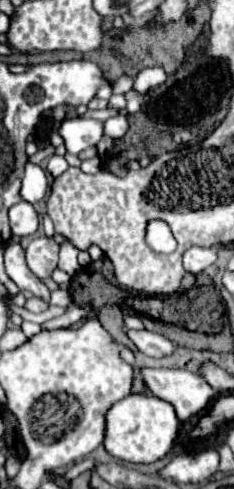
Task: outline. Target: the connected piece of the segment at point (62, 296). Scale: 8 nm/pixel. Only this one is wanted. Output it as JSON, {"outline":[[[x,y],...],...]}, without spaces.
{"outline":[[[57,289],[51,292],[50,304],[55,306],[66,307],[72,301],[72,297],[68,291]]]}

